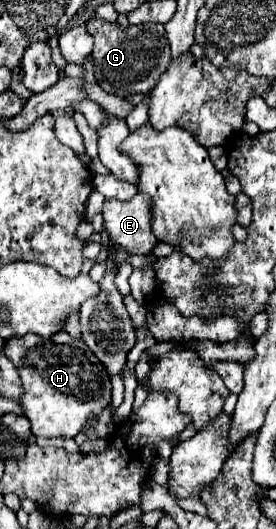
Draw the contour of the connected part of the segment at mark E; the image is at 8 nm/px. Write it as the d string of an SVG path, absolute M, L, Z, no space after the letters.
M142 194L128 202L106 200L102 218L108 238L128 254L150 254L158 244L150 232L150 200Z

